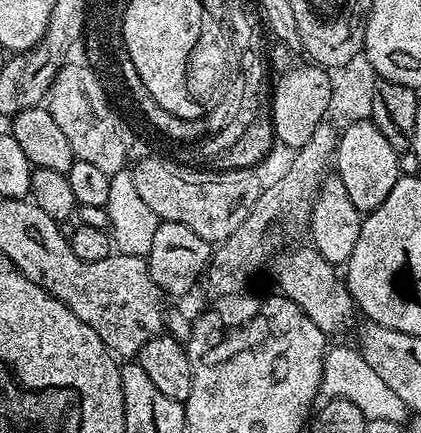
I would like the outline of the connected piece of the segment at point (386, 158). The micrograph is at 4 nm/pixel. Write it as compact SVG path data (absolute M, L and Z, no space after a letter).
M372 121L353 122L339 131L339 142L336 146L334 159L335 173L342 180L346 192L354 208L361 212L377 210L390 196L390 188L400 179L400 157L394 148L390 148L386 136L378 132L378 128Z

